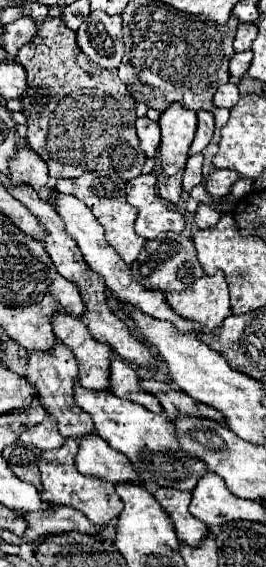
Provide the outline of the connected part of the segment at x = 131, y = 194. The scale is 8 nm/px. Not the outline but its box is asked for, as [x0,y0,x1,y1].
[127,174,185,240]

